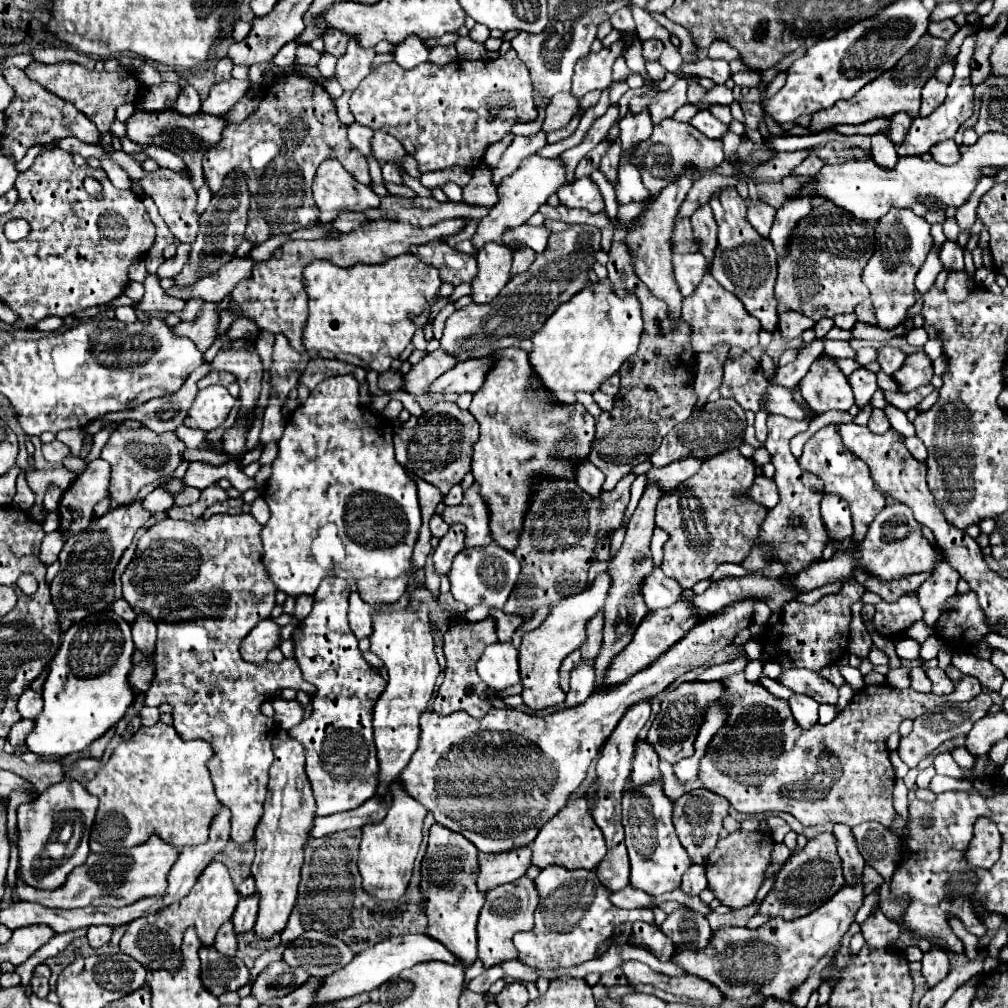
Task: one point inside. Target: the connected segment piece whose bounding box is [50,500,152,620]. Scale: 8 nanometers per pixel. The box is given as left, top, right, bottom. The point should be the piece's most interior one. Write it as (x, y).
(85, 584)

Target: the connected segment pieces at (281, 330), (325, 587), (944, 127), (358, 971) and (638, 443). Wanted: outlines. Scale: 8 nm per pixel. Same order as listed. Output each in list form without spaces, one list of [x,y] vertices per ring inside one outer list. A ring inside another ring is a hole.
[[[466,218],[442,220],[432,226],[414,226],[410,222],[398,220],[368,220],[354,232],[340,234],[336,238],[320,238],[320,240],[292,240],[274,250],[268,262],[260,262],[254,266],[252,276],[240,282],[232,290],[232,304],[228,308],[240,308],[242,316],[254,320],[262,330],[270,330],[274,334],[288,336],[294,350],[304,352],[302,346],[302,330],[308,316],[308,294],[304,286],[304,268],[314,260],[328,260],[340,268],[350,268],[354,264],[380,264],[400,254],[408,254],[410,246],[420,246],[446,240],[448,236],[460,232],[466,226]]]
[[[324,578],[324,582],[318,586],[313,595],[313,608],[308,618],[304,618],[294,634],[294,658],[302,670],[302,678],[316,686],[316,692],[310,696],[312,704],[312,716],[308,720],[302,720],[296,728],[290,730],[290,736],[298,738],[306,748],[306,774],[312,784],[312,792],[316,798],[316,814],[328,816],[342,810],[352,810],[364,804],[368,798],[374,796],[376,782],[378,782],[378,760],[376,760],[376,748],[372,738],[372,706],[380,692],[386,686],[386,680],[382,678],[380,670],[374,670],[360,654],[358,650],[358,638],[352,634],[348,626],[348,596],[350,586],[342,578]],[[328,654],[336,656],[332,662],[328,662]]]
[[[970,35],[965,38],[958,54],[958,64],[956,64],[956,76],[948,86],[948,96],[946,102],[928,118],[914,118],[908,134],[904,136],[904,142],[898,146],[898,156],[920,156],[930,150],[936,142],[942,142],[946,138],[952,138],[956,130],[960,128],[962,122],[966,122],[972,116],[972,106],[974,106],[974,88],[970,80],[970,62],[975,49],[976,36]]]
[[[414,934],[414,936],[394,936],[388,940],[382,940],[362,952],[358,952],[354,956],[354,960],[344,966],[342,970],[338,970],[336,974],[330,974],[324,978],[322,988],[318,990],[316,1002],[332,1002],[332,1000],[340,1000],[340,998],[348,998],[354,994],[362,994],[362,992],[370,992],[374,988],[378,988],[380,984],[388,982],[390,978],[398,976],[402,970],[412,968],[414,964],[420,962],[430,962],[430,960],[442,960],[448,964],[462,964],[460,958],[456,958],[456,954],[448,952],[442,942],[430,938],[428,934]]]
[[[612,242],[608,256],[608,280],[614,284],[614,290],[624,294],[634,290],[634,294],[640,298],[644,334],[638,352],[620,368],[622,384],[614,398],[614,408],[606,414],[600,414],[596,420],[596,440],[592,444],[590,462],[594,462],[606,474],[604,490],[612,490],[620,478],[624,478],[636,464],[642,464],[648,458],[644,456],[648,454],[644,442],[652,442],[652,448],[658,448],[662,436],[666,436],[676,424],[684,422],[692,414],[696,402],[692,390],[694,354],[688,344],[688,324],[672,322],[668,318],[666,304],[654,298],[652,292],[636,276],[632,266],[632,252],[624,242]]]

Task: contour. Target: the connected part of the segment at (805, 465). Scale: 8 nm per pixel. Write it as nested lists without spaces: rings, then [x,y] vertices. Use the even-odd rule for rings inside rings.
[[[822,428],[822,430],[818,430],[806,442],[804,452],[798,458],[798,464],[800,464],[802,470],[816,474],[824,482],[824,494],[836,494],[836,496],[840,496],[840,498],[844,498],[848,502],[850,512],[852,512],[852,520],[854,520],[854,542],[864,540],[870,522],[884,508],[884,494],[878,492],[878,488],[874,486],[872,474],[868,470],[868,464],[862,462],[860,458],[856,458],[856,454],[852,454],[844,446],[838,428]]]

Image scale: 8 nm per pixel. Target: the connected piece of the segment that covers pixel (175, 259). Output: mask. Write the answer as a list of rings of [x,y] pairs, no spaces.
[[[178,244],[178,250],[172,258],[168,258],[160,268],[158,268],[158,276],[160,278],[172,278],[174,274],[178,274],[182,270],[182,266],[186,264],[186,256],[190,254],[190,244]]]

